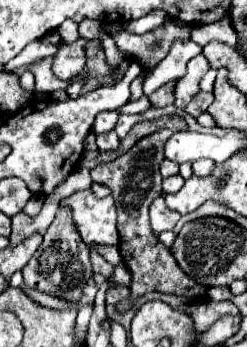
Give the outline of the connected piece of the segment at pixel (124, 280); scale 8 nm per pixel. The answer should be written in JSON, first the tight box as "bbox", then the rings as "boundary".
{"bbox":[107,262,132,287],"boundary":[[[121,262],[115,266],[114,272],[107,281],[109,286],[122,285],[129,287],[131,279],[132,276],[130,271],[128,270],[125,263]]]}

